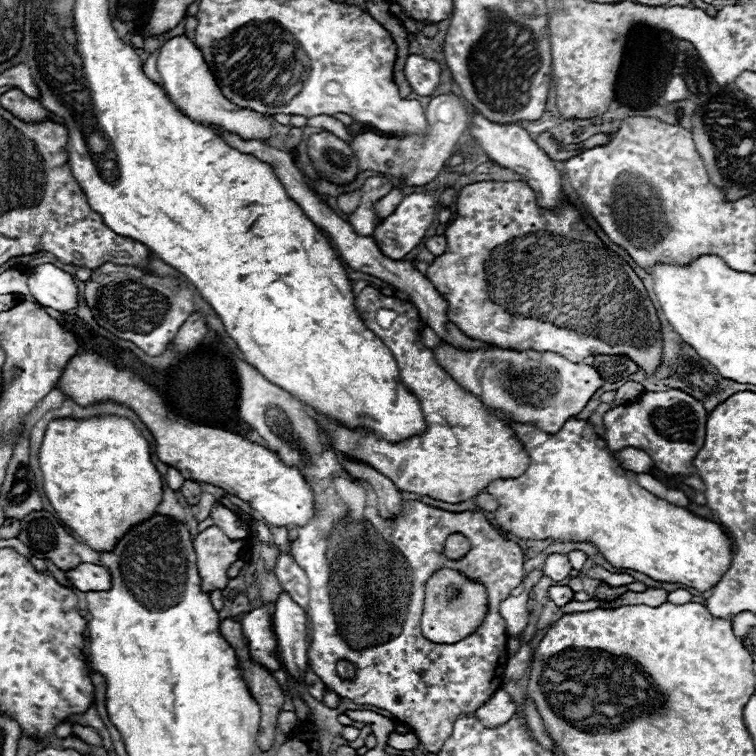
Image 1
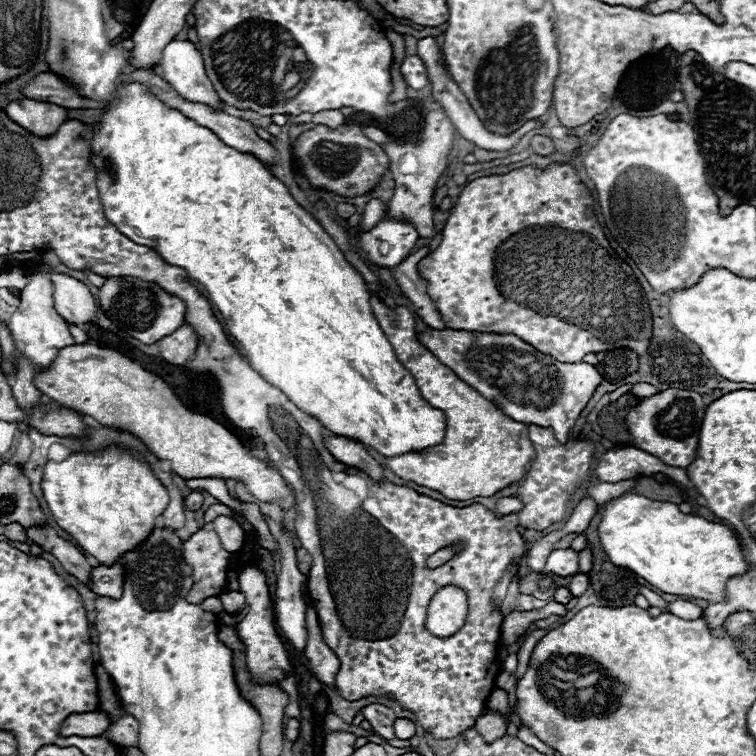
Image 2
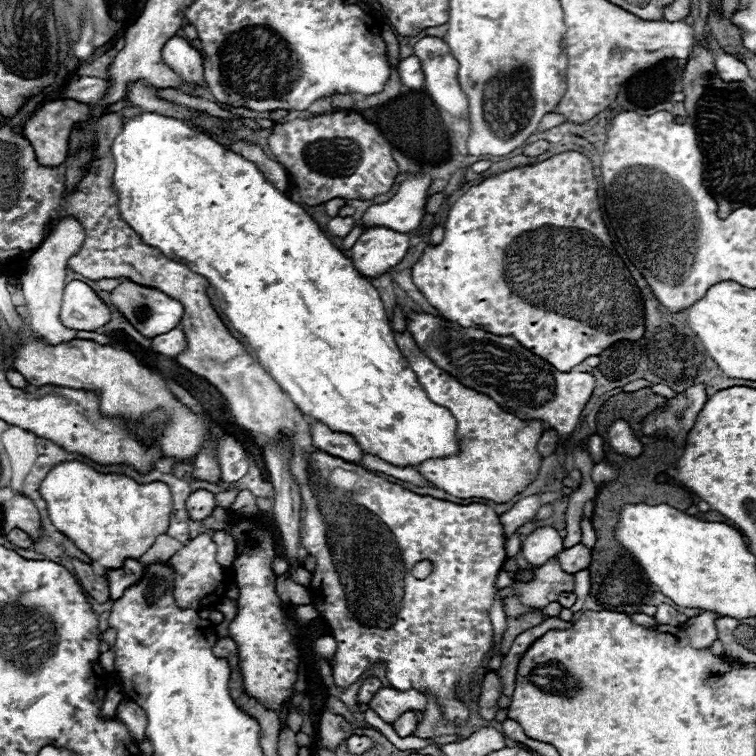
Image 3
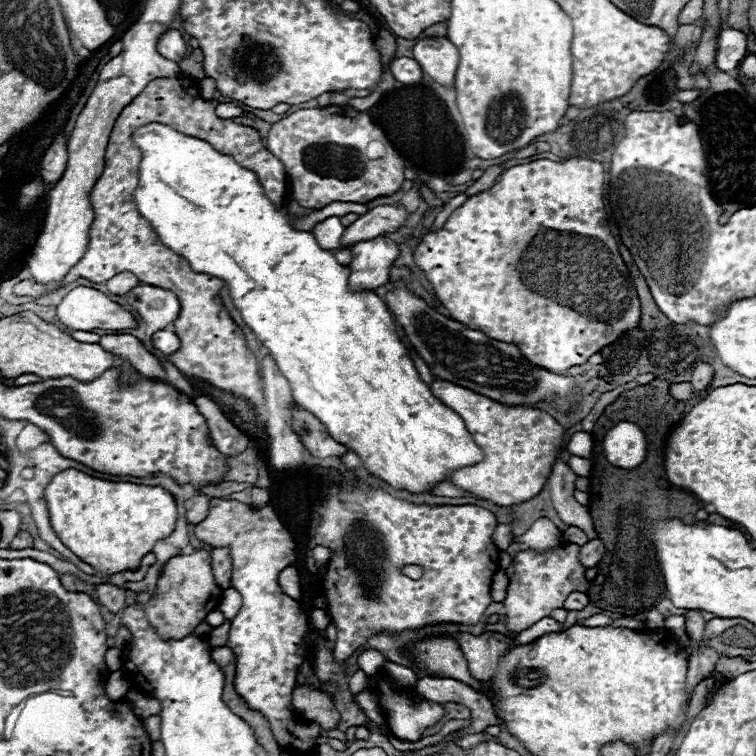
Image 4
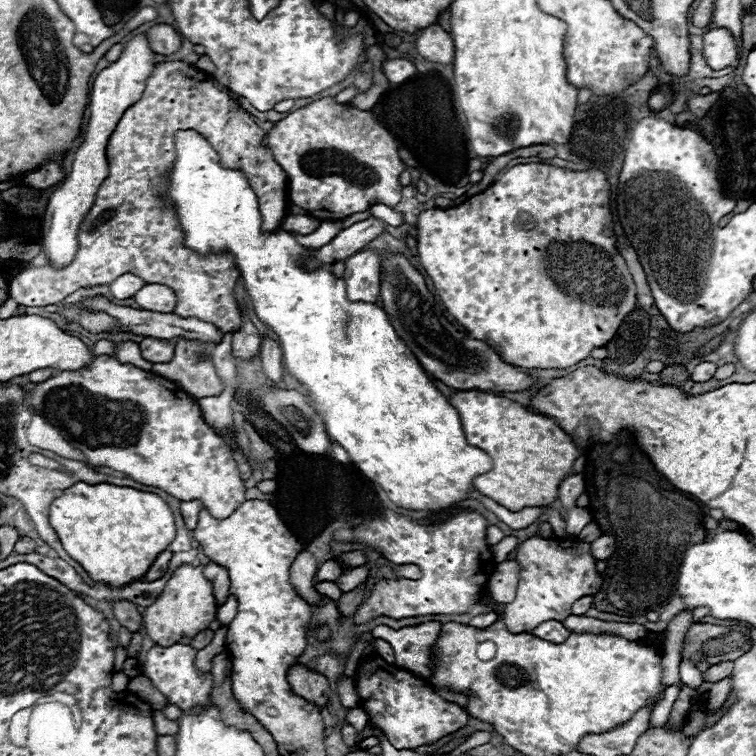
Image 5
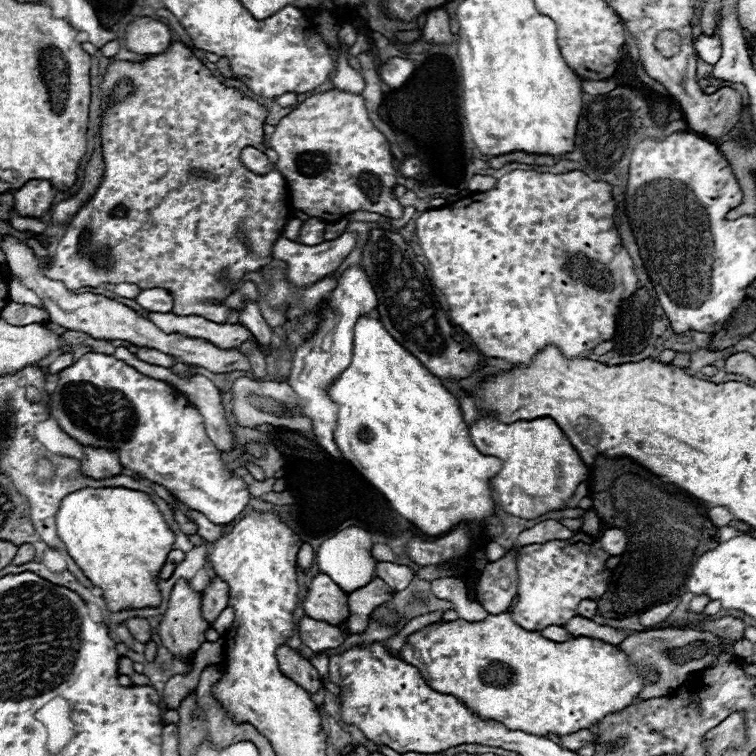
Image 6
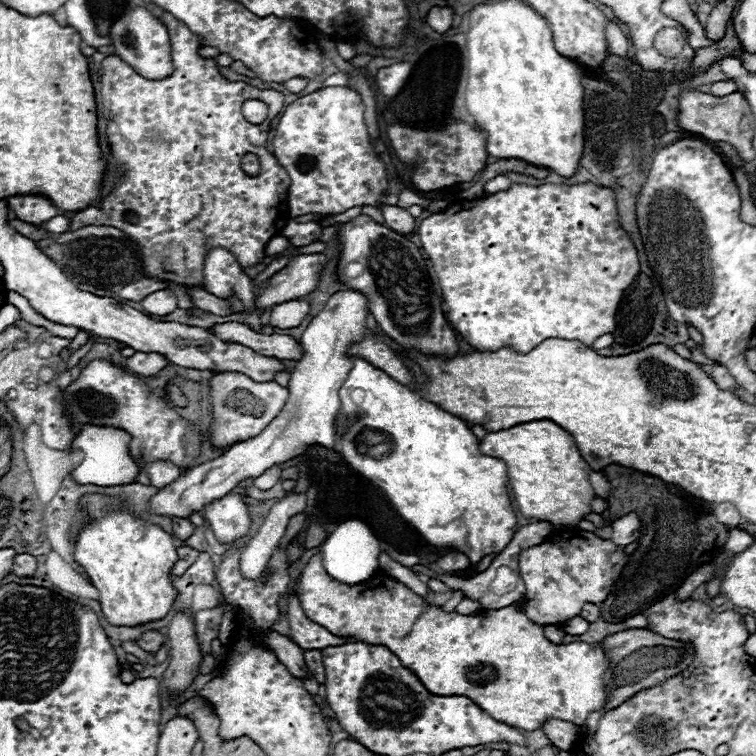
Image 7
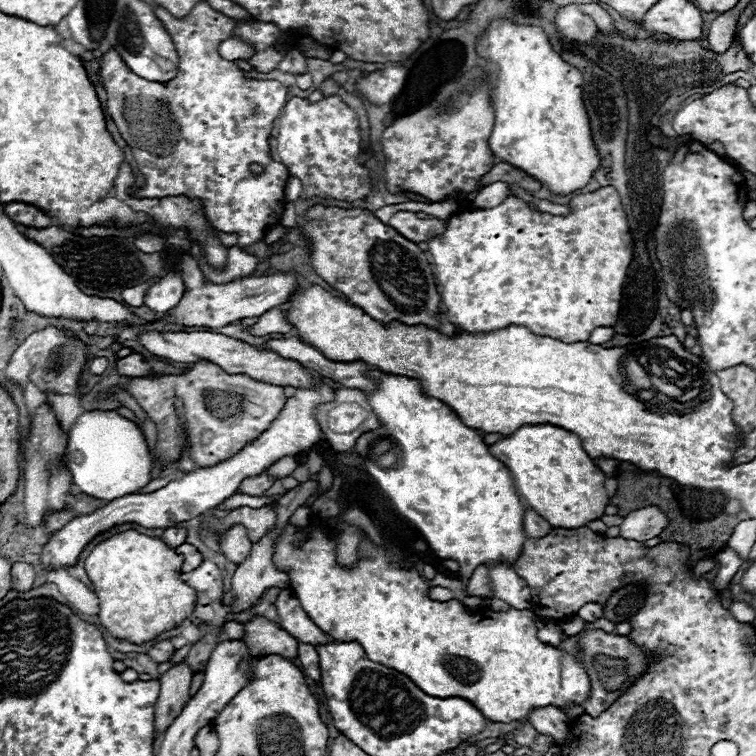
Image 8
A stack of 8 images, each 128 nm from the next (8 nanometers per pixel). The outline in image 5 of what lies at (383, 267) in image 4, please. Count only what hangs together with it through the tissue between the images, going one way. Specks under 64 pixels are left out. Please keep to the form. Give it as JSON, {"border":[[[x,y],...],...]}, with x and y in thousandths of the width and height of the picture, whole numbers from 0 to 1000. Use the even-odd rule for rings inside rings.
{"border":[[[497,331],[471,333],[458,347],[455,373],[458,373],[458,394],[471,399],[497,399],[503,389],[503,341]]]}

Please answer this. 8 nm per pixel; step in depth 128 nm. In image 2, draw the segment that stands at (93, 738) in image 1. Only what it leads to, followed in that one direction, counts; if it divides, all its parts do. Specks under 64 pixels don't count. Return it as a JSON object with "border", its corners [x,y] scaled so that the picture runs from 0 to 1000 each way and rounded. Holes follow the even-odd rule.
{"border":[[[161,944],[156,955],[146,958],[146,963],[135,971],[140,976],[146,976],[148,981],[153,981],[156,987],[180,987],[183,984],[183,952]]]}

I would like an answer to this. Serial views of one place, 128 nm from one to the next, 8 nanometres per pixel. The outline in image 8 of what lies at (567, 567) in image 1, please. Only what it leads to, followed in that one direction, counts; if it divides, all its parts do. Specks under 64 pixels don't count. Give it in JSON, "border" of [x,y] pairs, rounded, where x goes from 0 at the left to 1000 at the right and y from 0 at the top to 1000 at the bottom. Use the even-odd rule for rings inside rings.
{"border":[[[854,669],[841,677],[833,677],[820,693],[820,701],[825,712],[852,717],[873,709],[881,696],[884,696],[884,685],[878,683],[878,677],[873,677],[873,672],[868,669]]]}

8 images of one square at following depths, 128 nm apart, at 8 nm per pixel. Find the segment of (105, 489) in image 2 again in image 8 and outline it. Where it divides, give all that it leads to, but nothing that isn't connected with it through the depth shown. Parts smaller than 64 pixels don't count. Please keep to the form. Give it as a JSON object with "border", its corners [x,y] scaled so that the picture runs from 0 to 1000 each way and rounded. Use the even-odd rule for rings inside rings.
{"border":[[[167,701],[132,717],[111,749],[132,794],[132,825],[146,841],[175,852],[193,852],[214,836],[238,828],[259,802],[259,780],[241,762],[243,735],[222,725],[212,712],[196,712]]]}

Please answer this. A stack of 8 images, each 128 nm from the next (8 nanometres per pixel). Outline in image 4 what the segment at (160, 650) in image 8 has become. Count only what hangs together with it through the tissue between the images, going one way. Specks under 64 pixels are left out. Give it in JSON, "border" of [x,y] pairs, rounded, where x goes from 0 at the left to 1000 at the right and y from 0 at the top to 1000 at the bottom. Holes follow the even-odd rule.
{"border":[[[135,772],[135,775],[127,775],[127,780],[130,780],[130,794],[132,794],[135,802],[140,802],[151,812],[164,810],[164,804],[167,804],[167,783],[161,778]]]}

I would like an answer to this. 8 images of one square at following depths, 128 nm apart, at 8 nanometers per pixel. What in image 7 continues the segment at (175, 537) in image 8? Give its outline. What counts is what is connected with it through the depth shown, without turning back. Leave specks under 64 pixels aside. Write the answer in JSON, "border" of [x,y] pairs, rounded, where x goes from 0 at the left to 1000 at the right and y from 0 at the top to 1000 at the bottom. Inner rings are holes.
{"border":[[[228,685],[228,706],[235,714],[246,714],[257,706],[257,693],[246,685]]]}

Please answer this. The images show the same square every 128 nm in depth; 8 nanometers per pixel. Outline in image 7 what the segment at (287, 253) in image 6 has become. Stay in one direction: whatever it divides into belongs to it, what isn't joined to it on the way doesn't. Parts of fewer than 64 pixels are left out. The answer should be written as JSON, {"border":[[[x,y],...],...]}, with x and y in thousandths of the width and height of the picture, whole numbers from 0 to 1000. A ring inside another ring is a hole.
{"border":[[[365,312],[365,315],[360,315],[360,317],[354,320],[352,336],[354,336],[354,339],[360,339],[360,336],[376,336],[381,328],[384,328],[384,320],[381,320],[376,312]],[[397,336],[381,347],[378,354],[365,360],[344,392],[336,394],[341,410],[354,410],[365,402],[399,394],[421,378],[421,362],[431,349],[426,336]]]}

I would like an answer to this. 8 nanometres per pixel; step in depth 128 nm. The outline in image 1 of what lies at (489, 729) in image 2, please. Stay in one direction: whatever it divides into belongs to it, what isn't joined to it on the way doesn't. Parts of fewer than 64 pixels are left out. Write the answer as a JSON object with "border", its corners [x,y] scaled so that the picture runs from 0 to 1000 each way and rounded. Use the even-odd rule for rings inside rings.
{"border":[[[661,910],[653,915],[653,921],[630,939],[630,950],[643,960],[643,963],[659,963],[669,958],[677,944],[683,942],[683,931],[675,926],[675,921]]]}

